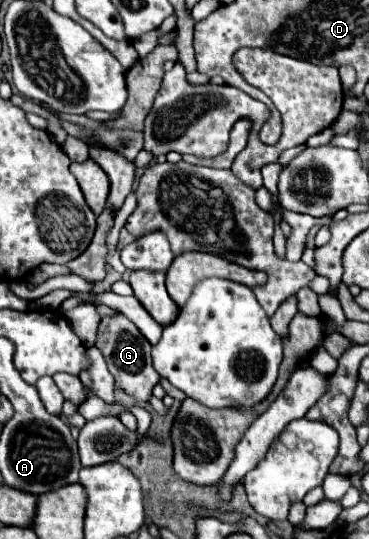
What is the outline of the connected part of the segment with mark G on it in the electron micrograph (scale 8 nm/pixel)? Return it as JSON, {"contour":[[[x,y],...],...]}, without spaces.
{"contour":[[[118,313],[114,317],[102,317],[102,323],[98,327],[96,347],[104,353],[108,369],[114,375],[114,381],[120,389],[124,389],[136,401],[148,401],[152,397],[154,385],[160,383],[160,375],[152,367],[152,357],[150,357],[152,345],[144,339],[144,335],[136,329],[136,325],[130,319],[126,319],[126,315]]]}

